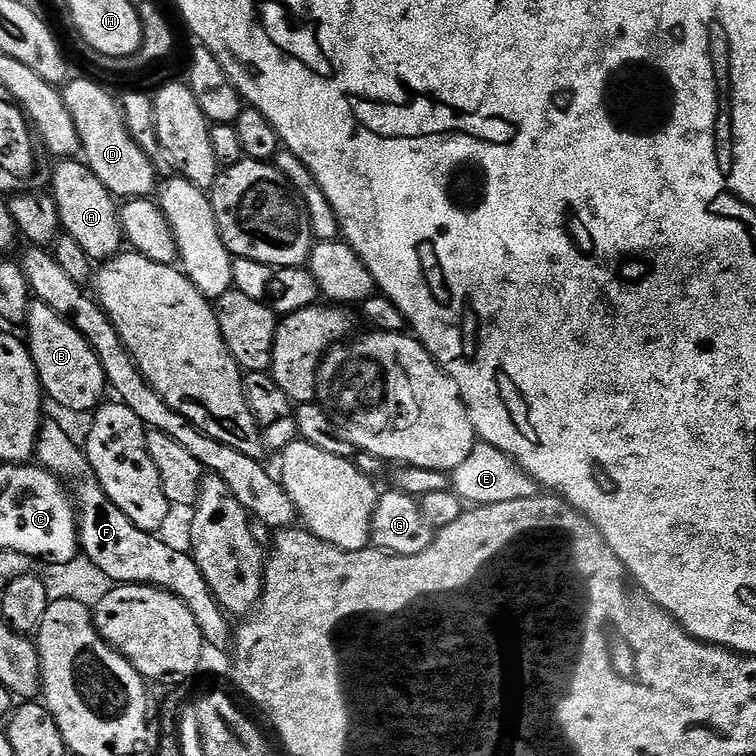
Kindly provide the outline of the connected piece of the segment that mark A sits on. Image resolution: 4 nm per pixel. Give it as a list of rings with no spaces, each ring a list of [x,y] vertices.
[[[64,158],[52,172],[52,189],[50,195],[58,206],[60,215],[60,227],[67,235],[74,238],[74,242],[84,251],[85,256],[92,262],[107,262],[121,255],[122,249],[126,244],[124,227],[120,221],[120,208],[118,207],[117,197],[98,182],[96,175],[88,169],[88,165],[76,158]]]

